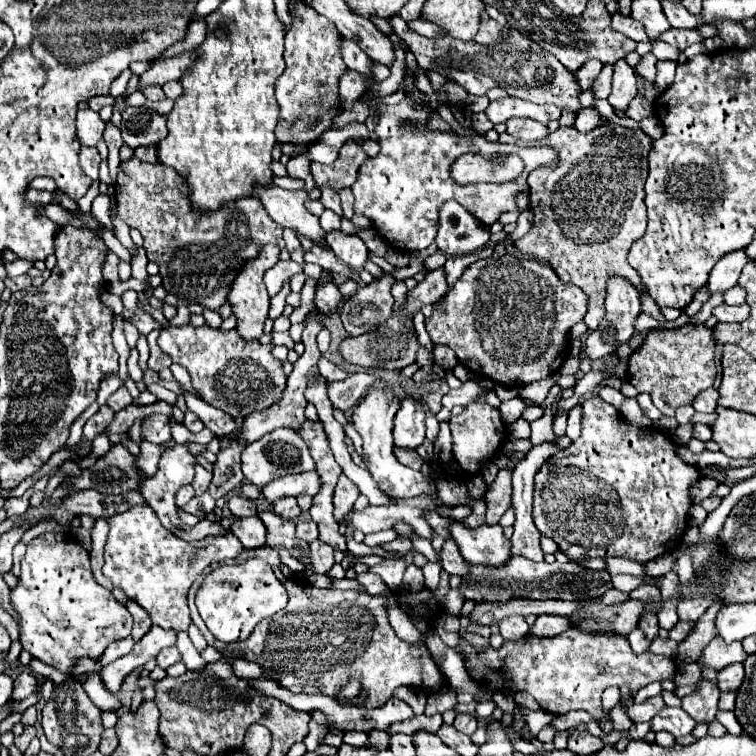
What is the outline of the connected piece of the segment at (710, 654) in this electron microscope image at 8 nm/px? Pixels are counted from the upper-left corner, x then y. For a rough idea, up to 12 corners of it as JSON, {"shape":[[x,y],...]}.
{"shape":[[713,638],[701,664],[723,670],[729,664],[745,662],[749,654],[741,642],[725,644]]}

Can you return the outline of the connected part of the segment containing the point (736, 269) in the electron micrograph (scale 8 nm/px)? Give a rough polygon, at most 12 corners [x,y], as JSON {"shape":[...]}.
{"shape":[[725,254],[709,274],[709,292],[737,286],[749,256]]}

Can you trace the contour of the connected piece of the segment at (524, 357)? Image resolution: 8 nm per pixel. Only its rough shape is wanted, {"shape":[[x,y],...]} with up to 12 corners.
{"shape":[[519,254],[481,258],[427,332],[477,376],[559,372],[581,288]]}

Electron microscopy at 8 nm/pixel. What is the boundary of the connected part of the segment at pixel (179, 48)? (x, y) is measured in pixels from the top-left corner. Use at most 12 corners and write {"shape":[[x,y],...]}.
{"shape":[[205,20],[191,22],[185,38],[165,50],[172,58],[193,50],[207,32]]}

